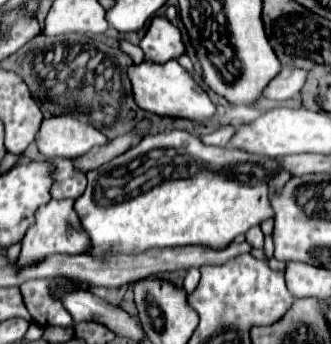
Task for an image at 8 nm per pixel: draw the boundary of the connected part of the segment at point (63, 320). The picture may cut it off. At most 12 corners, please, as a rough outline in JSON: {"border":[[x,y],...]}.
{"border":[[53,280],[21,284],[25,306],[43,328],[72,325],[49,292]]}

